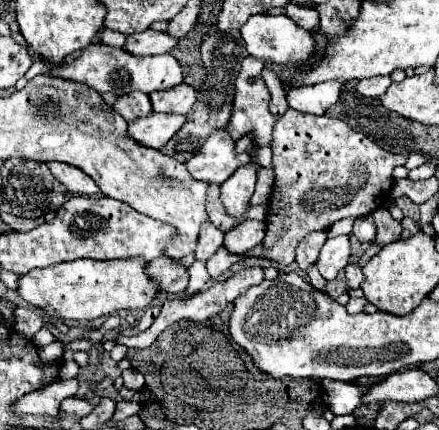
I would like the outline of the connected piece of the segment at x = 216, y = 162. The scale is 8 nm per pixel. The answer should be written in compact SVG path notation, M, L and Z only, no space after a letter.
M214 132L202 150L186 162L188 172L202 182L224 184L238 168L250 164L248 152L236 152L230 132Z

